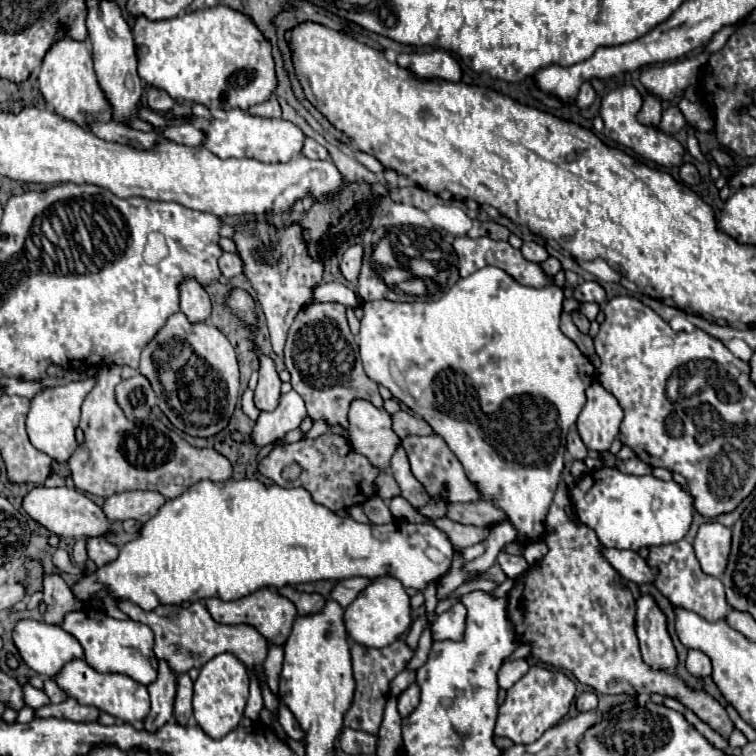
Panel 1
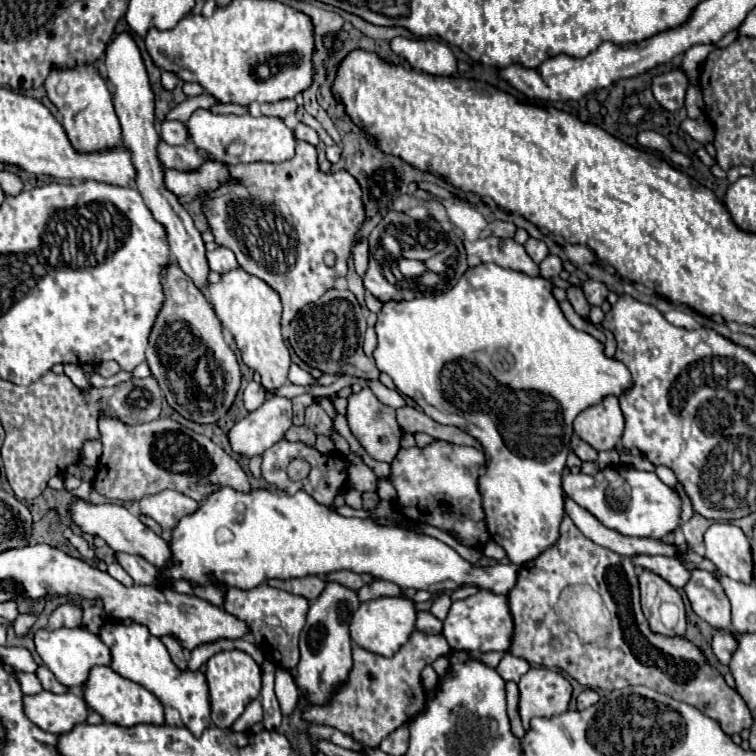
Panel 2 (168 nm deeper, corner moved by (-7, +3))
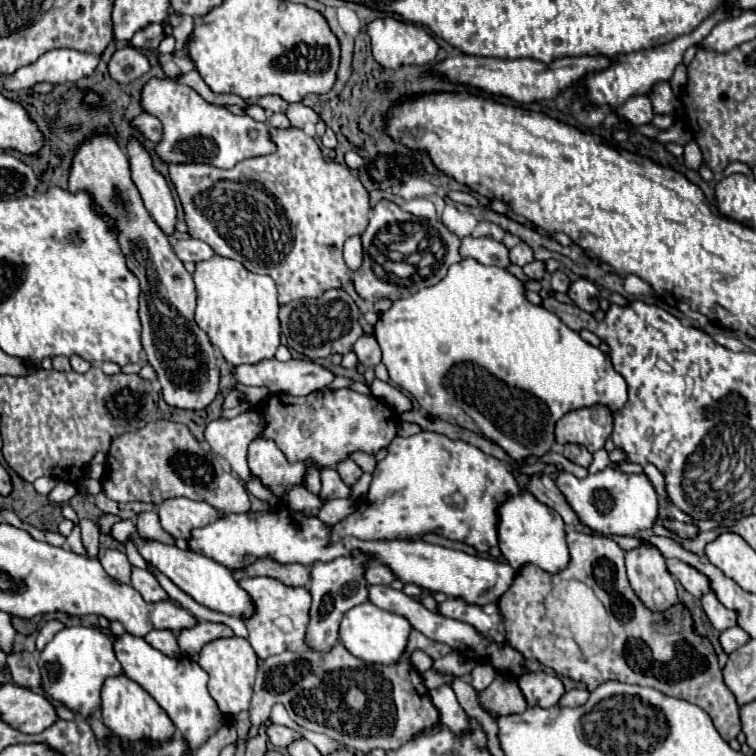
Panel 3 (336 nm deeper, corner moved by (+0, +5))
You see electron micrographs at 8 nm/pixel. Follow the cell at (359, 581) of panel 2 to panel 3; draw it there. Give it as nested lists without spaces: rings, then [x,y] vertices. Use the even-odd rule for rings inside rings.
[[[373,561],[373,563],[365,565],[365,579],[367,579],[369,585],[377,585],[377,583],[379,585],[389,585],[395,577],[393,577],[393,573],[391,573],[389,567]]]

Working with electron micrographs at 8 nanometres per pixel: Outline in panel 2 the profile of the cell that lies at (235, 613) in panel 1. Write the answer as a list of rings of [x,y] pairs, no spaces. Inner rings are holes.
[[[260,583],[258,587],[250,589],[250,591],[242,591],[236,587],[228,587],[226,589],[226,601],[224,601],[224,609],[238,617],[240,621],[244,621],[250,629],[252,635],[258,643],[258,647],[262,647],[264,655],[276,663],[282,669],[296,669],[298,661],[300,661],[300,649],[298,649],[298,635],[306,623],[306,613],[308,613],[308,601],[300,595],[292,595],[288,591],[280,591],[276,587],[270,587],[268,583]]]

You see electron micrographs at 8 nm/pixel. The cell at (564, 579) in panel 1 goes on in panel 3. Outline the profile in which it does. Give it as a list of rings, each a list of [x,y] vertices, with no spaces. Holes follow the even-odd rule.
[[[567,527],[567,541],[571,551],[569,577],[581,579],[583,583],[593,587],[595,595],[601,599],[601,603],[605,603],[605,609],[611,611],[611,645],[601,651],[601,655],[593,655],[593,659],[585,659],[585,655],[569,651],[569,647],[561,647],[561,639],[553,635],[553,627],[549,627],[549,619],[543,607],[543,599],[549,593],[553,581],[557,581],[559,573],[551,575],[533,563],[527,563],[519,569],[517,579],[513,579],[511,583],[511,589],[505,593],[505,597],[499,599],[507,643],[525,659],[537,659],[559,675],[585,683],[589,691],[605,681],[623,681],[653,687],[669,697],[685,699],[709,713],[715,729],[725,741],[735,739],[741,731],[739,705],[735,701],[735,695],[723,683],[717,655],[711,643],[695,635],[691,613],[681,603],[673,605],[665,613],[651,613],[649,609],[645,609],[627,581],[623,549],[615,541],[601,535],[591,537],[585,533],[577,533],[571,527]]]

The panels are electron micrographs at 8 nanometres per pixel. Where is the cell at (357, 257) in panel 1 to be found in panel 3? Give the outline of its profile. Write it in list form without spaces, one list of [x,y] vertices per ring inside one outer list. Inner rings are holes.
[[[349,237],[345,241],[345,263],[351,271],[357,271],[363,262],[361,237]]]

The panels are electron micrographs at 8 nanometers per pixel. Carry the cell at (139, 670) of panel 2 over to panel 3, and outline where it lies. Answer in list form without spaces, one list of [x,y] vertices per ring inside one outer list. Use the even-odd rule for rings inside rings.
[[[131,633],[113,637],[113,649],[123,667],[123,675],[139,683],[163,707],[163,711],[169,715],[173,725],[181,731],[181,735],[193,749],[201,747],[213,733],[219,731],[219,727],[225,725],[223,713],[217,709],[215,701],[207,691],[209,675],[199,667],[197,661],[189,657],[171,659],[155,647],[149,647],[143,637],[135,637]]]

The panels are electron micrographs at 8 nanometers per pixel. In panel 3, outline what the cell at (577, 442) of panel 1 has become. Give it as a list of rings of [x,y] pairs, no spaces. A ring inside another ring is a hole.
[[[567,443],[563,455],[565,455],[569,461],[573,461],[573,463],[577,463],[577,465],[581,465],[581,467],[589,467],[589,463],[591,463],[591,459],[593,459],[591,453],[589,453],[583,445],[575,445],[575,443]]]

